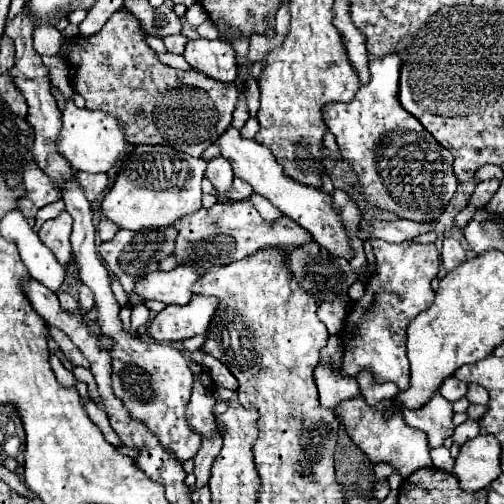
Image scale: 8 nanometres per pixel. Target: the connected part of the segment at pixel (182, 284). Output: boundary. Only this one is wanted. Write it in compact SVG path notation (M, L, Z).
M176 266L170 272L150 272L140 278L134 292L144 300L160 300L164 304L188 304L192 300L192 284L200 274L190 266Z

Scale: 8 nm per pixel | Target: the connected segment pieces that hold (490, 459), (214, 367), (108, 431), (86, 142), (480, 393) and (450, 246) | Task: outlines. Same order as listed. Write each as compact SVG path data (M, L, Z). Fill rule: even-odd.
M486 434L468 440L456 456L452 474L466 492L488 488L490 482L500 476L500 444L496 436Z
M196 350L196 352L190 354L190 360L196 362L196 364L200 364L202 368L206 368L210 372L210 376L212 376L212 380L214 380L216 386L222 386L222 388L228 388L228 390L234 390L234 392L238 390L238 382L230 374L230 370L224 364L220 364L218 360L214 360L212 356L202 354L200 350Z
M82 398L82 403L84 404L90 419L100 428L106 440L113 446L123 446L121 440L110 426L107 414L100 410L89 398Z
M66 102L66 110L62 112L62 130L56 146L58 152L70 162L70 166L82 172L106 172L128 150L124 132L120 130L114 116L98 110L80 110L74 106L74 102Z
M468 384L466 398L470 402L474 402L474 404L488 404L488 392L482 386L478 386L478 384Z
M446 238L442 252L440 252L440 260L442 260L442 266L446 268L446 272L452 272L454 268L458 268L466 260L466 254L464 254L460 240Z

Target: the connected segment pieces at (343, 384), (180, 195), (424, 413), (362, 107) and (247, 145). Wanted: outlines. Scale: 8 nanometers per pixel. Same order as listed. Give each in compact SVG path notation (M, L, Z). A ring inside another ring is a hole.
M330 360L318 364L314 370L314 380L320 392L320 406L336 410L342 400L350 400L360 394L358 382L352 376L340 376L340 368L334 366Z
M134 146L120 160L118 176L102 200L102 214L126 230L162 228L174 224L178 218L198 212L202 206L200 182L204 178L206 162L202 158L176 152L170 146Z
M436 392L434 398L420 410L402 410L402 416L408 426L428 436L430 446L442 446L444 440L454 432L452 402L442 398L440 392Z
M398 54L372 60L370 74L370 82L360 86L352 102L332 102L324 106L324 122L336 138L342 160L358 174L362 196L370 208L394 212L402 220L438 220L458 184L452 172L452 152L442 148L434 136L402 108L398 100Z
M230 126L228 132L224 132L224 136L220 136L220 140L216 144L218 144L222 156L232 164L234 176L238 176L244 182L248 182L254 188L256 194L268 198L290 220L298 222L304 230L308 230L312 234L312 238L318 244L322 244L330 254L342 256L346 260L350 260L354 256L348 232L346 232L346 228L344 228L344 224L340 220L340 214L334 210L332 200L330 200L330 196L326 192L316 190L316 188L308 188L304 184L296 184L294 180L284 176L280 164L274 158L274 154L268 148L262 148L258 142L242 138L240 130L236 130L234 126Z

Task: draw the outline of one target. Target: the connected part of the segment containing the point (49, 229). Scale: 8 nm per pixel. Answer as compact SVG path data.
M62 212L60 216L44 222L42 228L38 230L40 240L52 250L52 254L62 266L66 266L72 256L70 234L72 234L72 216L68 212Z

